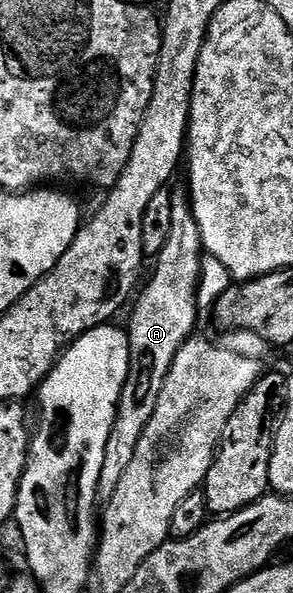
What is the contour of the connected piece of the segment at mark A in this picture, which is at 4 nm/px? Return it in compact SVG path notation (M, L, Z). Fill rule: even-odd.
M174 188L172 198L172 231L168 233L168 242L164 250L153 261L154 273L150 281L141 285L133 301L134 313L130 316L127 336L129 338L129 372L124 389L117 402L116 416L112 430L109 431L107 445L104 446L103 465L100 478L97 479L99 501L112 498L119 486L120 478L132 462L136 444L151 421L159 401L160 390L171 370L172 362L183 345L195 335L194 323L198 320L198 275L202 273L204 249L200 238L200 226L196 226L194 211L190 205L187 189Z

